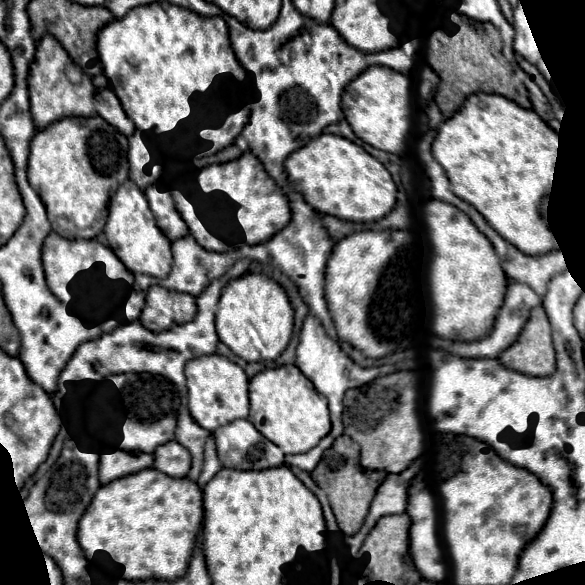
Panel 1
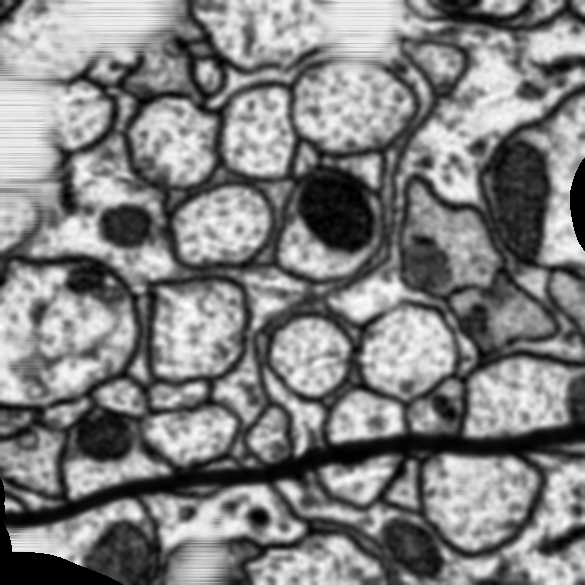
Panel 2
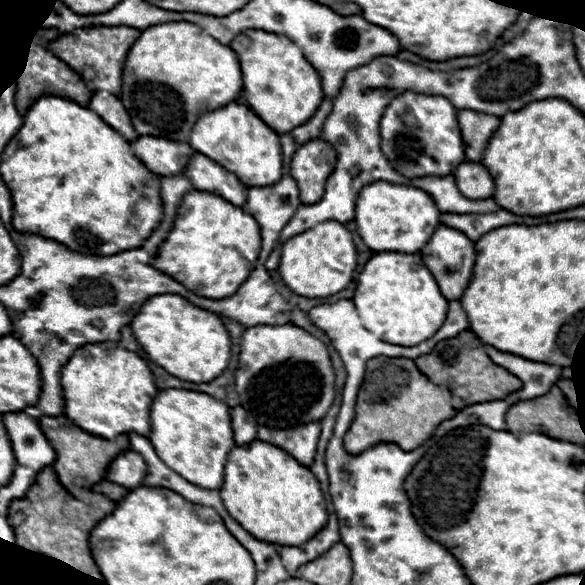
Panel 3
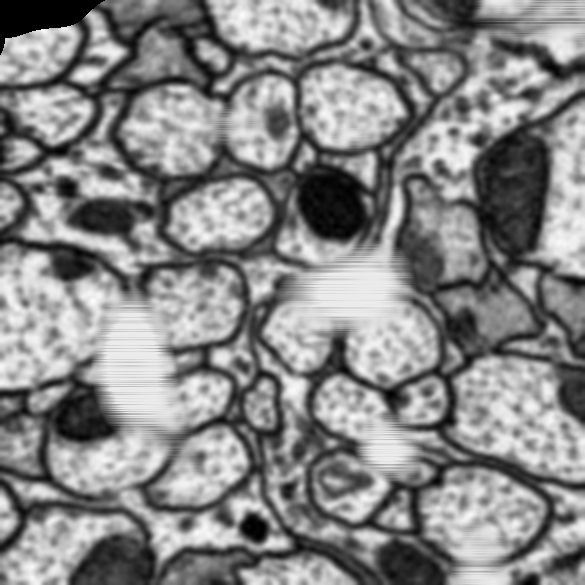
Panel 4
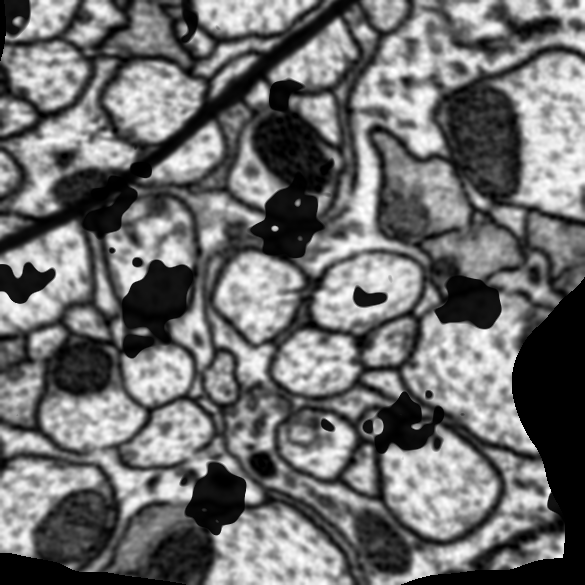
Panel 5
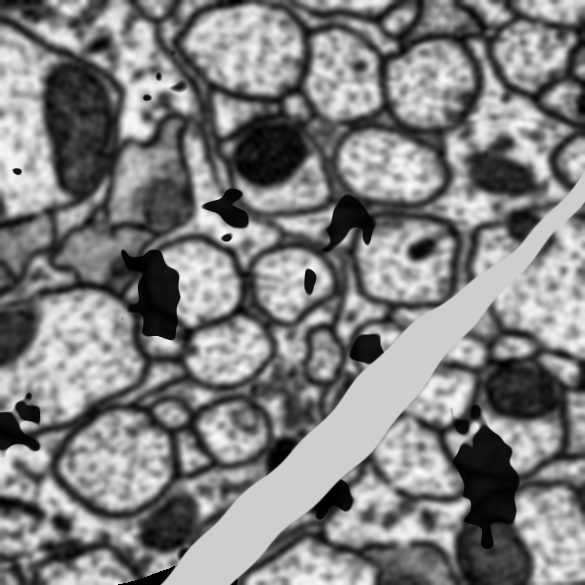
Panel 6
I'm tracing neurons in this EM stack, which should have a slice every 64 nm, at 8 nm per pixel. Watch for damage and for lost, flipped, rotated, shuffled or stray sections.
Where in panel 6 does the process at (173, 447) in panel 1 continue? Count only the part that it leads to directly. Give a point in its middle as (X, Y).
(171, 415)

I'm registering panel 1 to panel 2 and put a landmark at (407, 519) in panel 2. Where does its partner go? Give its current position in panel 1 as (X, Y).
(88, 473)

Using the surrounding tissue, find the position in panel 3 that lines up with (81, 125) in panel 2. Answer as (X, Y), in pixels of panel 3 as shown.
(13, 368)

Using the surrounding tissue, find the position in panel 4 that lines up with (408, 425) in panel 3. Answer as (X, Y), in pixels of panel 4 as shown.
(459, 222)

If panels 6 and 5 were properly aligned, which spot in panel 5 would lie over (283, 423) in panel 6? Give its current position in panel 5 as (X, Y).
(262, 439)

